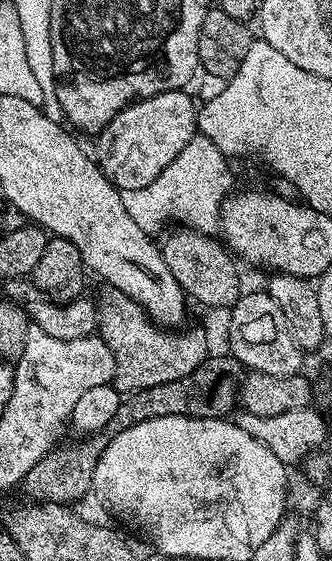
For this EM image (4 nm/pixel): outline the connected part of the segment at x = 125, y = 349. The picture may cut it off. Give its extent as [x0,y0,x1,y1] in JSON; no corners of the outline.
[96,285,210,395]

